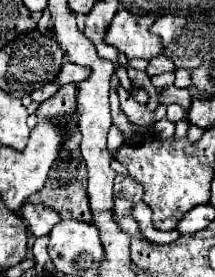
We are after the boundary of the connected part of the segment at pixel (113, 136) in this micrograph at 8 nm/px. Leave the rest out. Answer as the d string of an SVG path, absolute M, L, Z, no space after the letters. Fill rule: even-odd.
M112 125L107 137L107 146L113 158L115 158L117 149L123 144L123 142L124 136L122 131L118 127L115 127L115 125Z

